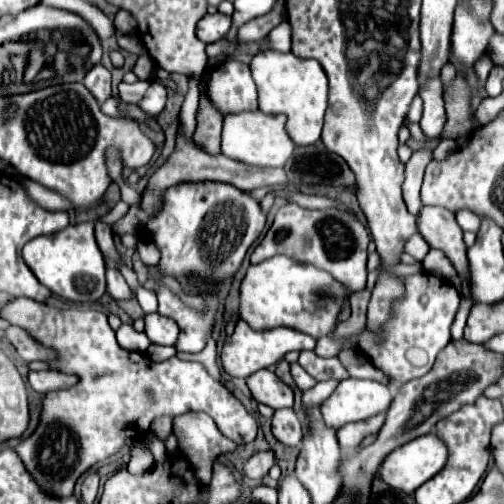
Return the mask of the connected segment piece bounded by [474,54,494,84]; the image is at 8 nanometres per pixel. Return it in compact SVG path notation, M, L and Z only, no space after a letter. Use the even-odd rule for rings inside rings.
M484 54L484 56L474 64L476 74L478 74L478 78L480 78L480 82L482 82L482 84L486 82L486 78L488 78L488 74L490 74L492 66L494 66L494 62L488 58L488 54Z

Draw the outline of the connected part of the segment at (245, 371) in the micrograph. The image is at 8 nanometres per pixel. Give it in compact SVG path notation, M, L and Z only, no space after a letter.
M238 320L234 334L226 338L224 346L222 346L222 368L226 374L230 374L232 378L248 378L250 374L262 370L262 368L270 368L276 362L280 362L284 358L286 352L290 350L314 350L316 346L316 338L308 336L304 332L298 332L294 328L274 328L274 330L252 330L244 320Z

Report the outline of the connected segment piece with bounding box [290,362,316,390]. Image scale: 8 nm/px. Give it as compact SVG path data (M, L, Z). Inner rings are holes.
M298 362L290 364L290 368L292 368L292 370L290 370L290 372L292 372L292 378L294 378L294 382L296 382L296 386L298 386L300 390L308 390L308 388L312 388L312 386L316 384L316 380L314 380L310 374L306 374Z

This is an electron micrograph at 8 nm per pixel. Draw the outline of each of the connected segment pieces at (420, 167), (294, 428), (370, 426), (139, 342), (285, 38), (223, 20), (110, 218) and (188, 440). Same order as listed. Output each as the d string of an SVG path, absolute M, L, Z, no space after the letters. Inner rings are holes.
M424 146L412 154L412 158L406 164L406 180L404 180L404 202L408 206L408 212L418 216L422 202L420 202L420 186L426 164L432 160L432 146Z
M282 408L274 412L272 434L286 446L300 446L302 442L302 422L292 408Z
M380 412L378 416L372 416L372 418L368 418L368 420L352 422L352 424L342 426L342 428L336 432L340 446L342 446L342 448L358 448L360 442L362 442L366 436L380 432L380 428L382 428L382 424L384 424L384 418L386 418L386 412Z
M122 324L118 330L116 330L116 338L118 338L118 344L126 350L138 350L138 352L146 352L146 348L150 346L150 340L144 332L136 332L132 326L128 324Z
M288 20L278 24L268 36L270 48L274 48L278 52L290 52L290 40L292 40L292 28L290 28Z
M220 12L206 14L196 26L196 36L200 40L204 40L206 44L218 42L218 40L224 38L224 34L230 30L230 26L232 26L232 18L230 16L220 14Z
M120 200L109 213L104 215L103 217L100 217L98 220L103 221L109 225L112 225L119 219L121 219L123 216L126 215L126 213L129 210L129 205L125 203L124 201Z
M186 412L174 418L174 434L182 444L182 452L186 452L190 464L194 466L196 478L202 484L208 484L212 474L212 462L238 448L236 442L228 440L214 420L202 412Z

